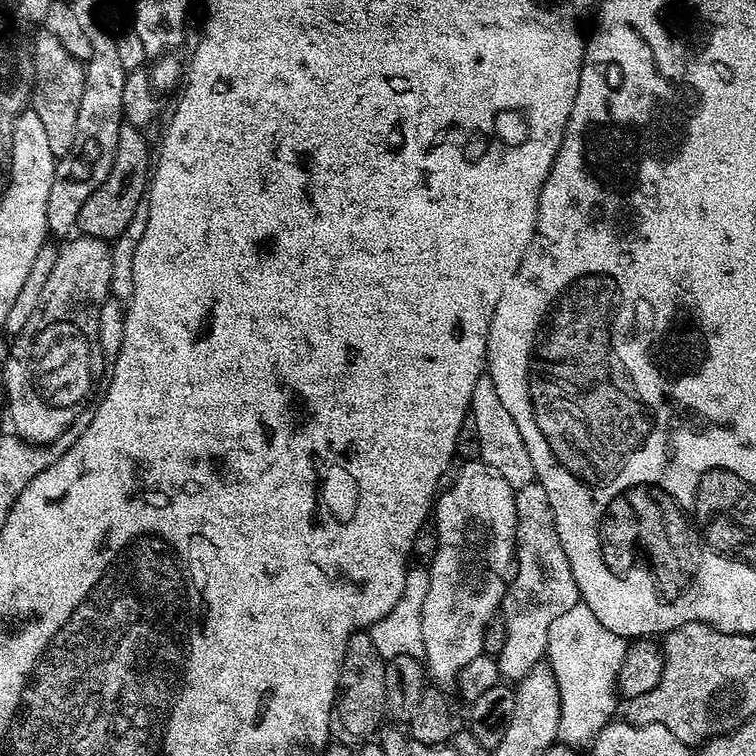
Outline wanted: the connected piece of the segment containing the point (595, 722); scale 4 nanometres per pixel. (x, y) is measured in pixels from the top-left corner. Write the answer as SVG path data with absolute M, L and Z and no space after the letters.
M570 606L562 618L554 618L546 653L560 691L560 735L565 745L591 745L606 725L613 723L616 712L618 670L626 658L629 641L614 634L594 618L590 606Z

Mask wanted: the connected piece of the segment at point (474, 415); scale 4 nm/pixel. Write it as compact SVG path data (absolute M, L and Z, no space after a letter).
M487 374L474 382L470 418L478 426L479 459L491 466L493 472L506 478L513 490L536 480L534 462L530 462L530 450L526 450L526 442L522 442L522 434L518 434L518 425L514 423L514 418L510 418L510 410L502 406L502 398L498 398L498 390L494 390L492 377Z

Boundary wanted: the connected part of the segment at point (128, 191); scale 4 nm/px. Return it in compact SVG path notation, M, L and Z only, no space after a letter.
M125 126L118 134L118 150L114 150L114 166L110 166L110 174L106 174L106 182L86 198L82 206L82 214L78 214L77 229L83 235L93 236L109 242L116 240L122 230L126 230L130 218L134 218L134 210L145 203L150 183L150 173L154 167L154 152L148 149L148 140L141 129Z

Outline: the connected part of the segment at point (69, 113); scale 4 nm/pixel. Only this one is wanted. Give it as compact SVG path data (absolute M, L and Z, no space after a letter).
M45 30L38 32L30 43L30 68L36 71L36 93L33 96L31 93L30 108L38 114L50 141L50 150L59 158L68 153L74 142L78 105L82 102L84 89L84 64L72 57L54 34Z

